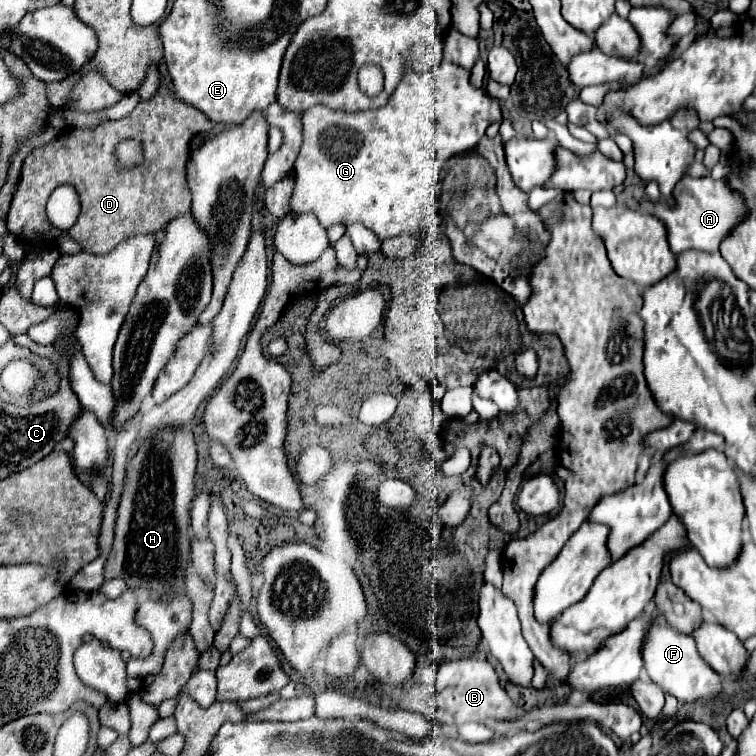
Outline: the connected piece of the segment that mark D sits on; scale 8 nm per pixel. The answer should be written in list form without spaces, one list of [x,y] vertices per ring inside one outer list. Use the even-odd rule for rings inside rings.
[[[160,90],[150,100],[140,102],[126,120],[130,122],[104,120],[104,124],[100,122],[92,128],[72,128],[26,156],[8,212],[8,230],[20,244],[42,250],[62,234],[50,226],[46,216],[46,200],[62,184],[72,184],[82,204],[78,224],[68,234],[90,254],[108,254],[124,236],[158,232],[176,216],[190,212],[190,188],[186,184],[190,140],[200,132],[208,134],[212,122],[168,90]],[[124,138],[142,142],[146,156],[142,170],[120,172],[114,166],[114,146]]]

